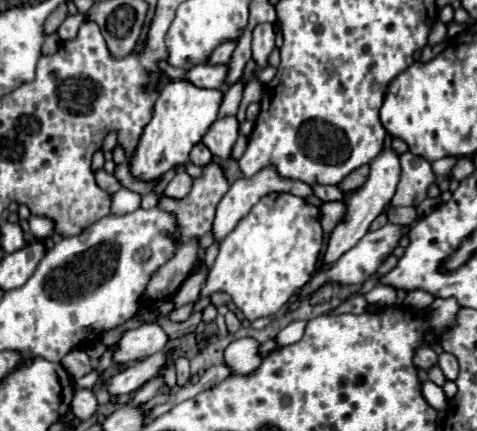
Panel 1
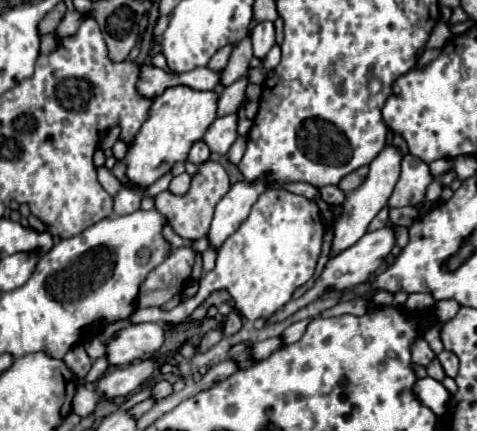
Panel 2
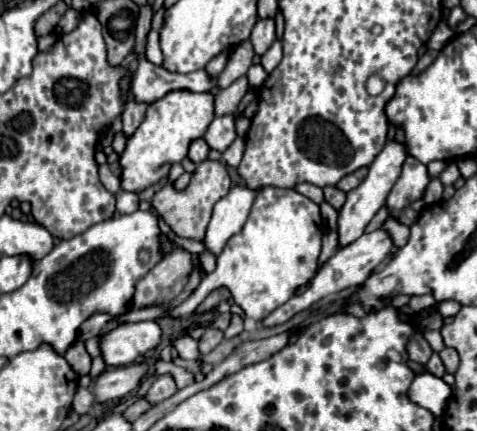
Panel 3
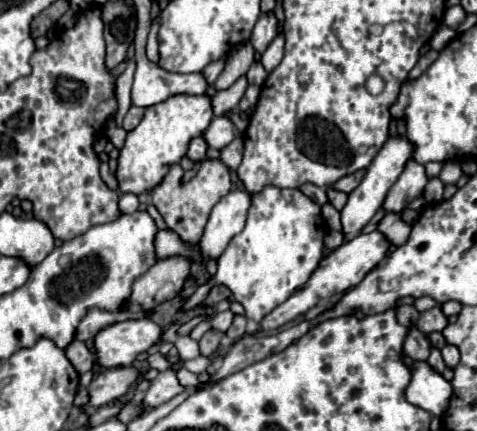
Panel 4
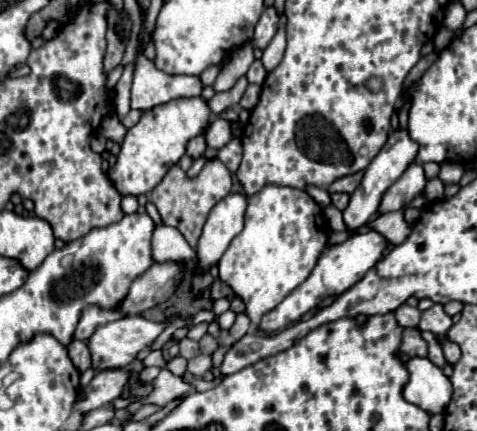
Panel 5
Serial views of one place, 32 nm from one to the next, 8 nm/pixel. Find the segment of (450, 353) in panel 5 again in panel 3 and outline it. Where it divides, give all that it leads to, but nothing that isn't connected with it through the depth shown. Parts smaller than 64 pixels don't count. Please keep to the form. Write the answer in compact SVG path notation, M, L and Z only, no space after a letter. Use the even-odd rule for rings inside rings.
M444 348L444 350L440 352L440 358L442 358L442 362L444 362L446 370L454 374L454 372L456 372L456 368L458 368L458 362L460 362L458 352L456 352L454 348Z

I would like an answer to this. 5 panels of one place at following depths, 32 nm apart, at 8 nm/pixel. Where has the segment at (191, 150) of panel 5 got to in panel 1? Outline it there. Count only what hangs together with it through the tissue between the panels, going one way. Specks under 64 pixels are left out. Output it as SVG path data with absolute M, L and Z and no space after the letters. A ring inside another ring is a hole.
M202 142L192 148L192 152L190 152L190 162L192 162L192 164L204 166L204 164L208 164L210 160L212 160L212 152L210 152Z

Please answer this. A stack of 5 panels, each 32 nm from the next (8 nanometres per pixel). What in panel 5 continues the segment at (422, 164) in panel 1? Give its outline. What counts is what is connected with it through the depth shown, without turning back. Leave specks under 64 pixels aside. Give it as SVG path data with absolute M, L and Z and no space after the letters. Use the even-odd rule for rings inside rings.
M410 164L404 176L396 180L382 196L382 202L378 206L378 214L394 212L394 210L404 210L418 194L422 194L426 188L426 178L424 170L420 164Z

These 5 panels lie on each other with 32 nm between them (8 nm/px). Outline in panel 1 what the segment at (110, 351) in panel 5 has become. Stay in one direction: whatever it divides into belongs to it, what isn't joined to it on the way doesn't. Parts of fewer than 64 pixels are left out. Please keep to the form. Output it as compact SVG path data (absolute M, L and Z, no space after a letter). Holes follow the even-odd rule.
M148 322L138 328L126 330L112 348L112 362L126 364L152 356L164 348L166 340L168 340L166 332L156 322Z

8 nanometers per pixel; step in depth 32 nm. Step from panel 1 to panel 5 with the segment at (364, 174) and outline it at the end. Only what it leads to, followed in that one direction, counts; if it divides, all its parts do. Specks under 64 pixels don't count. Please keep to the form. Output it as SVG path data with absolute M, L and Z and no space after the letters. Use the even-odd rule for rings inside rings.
M356 172L356 174L352 174L352 176L344 176L344 178L340 178L340 180L336 180L336 182L332 182L330 186L328 186L328 192L346 192L346 194L352 194L358 186L360 186L360 182L362 182L362 172Z

